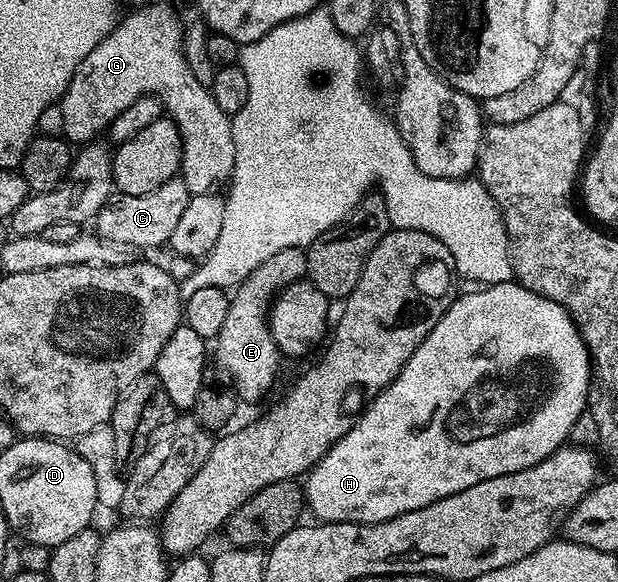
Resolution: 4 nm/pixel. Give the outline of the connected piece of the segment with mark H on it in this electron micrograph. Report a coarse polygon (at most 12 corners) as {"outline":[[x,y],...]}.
{"outline":[[461,292],[307,474],[317,522],[534,467],[586,411],[572,317]]}

